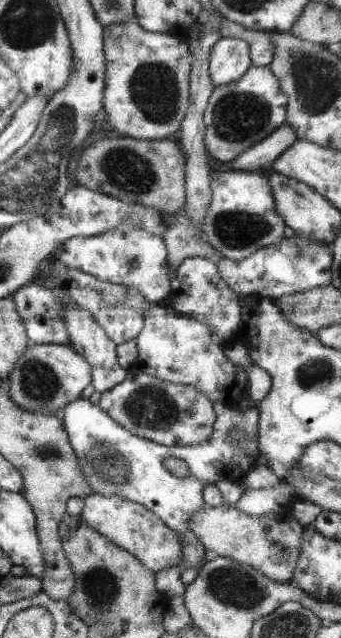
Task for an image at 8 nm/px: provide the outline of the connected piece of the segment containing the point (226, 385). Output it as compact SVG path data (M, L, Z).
M155 304L152 308L144 311L145 322L143 329L136 337L137 357L134 361L142 372L154 375L159 379L171 383L182 383L196 387L202 391L213 403L224 403L228 408L235 409L236 405L249 396L246 371L243 367L231 363L224 354L223 347L215 341L210 329L204 324L185 315L173 315L164 304Z

